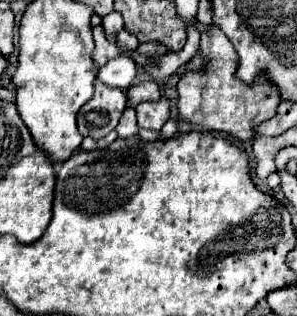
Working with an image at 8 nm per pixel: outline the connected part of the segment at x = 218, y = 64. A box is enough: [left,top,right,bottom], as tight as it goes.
[177,26,281,142]

